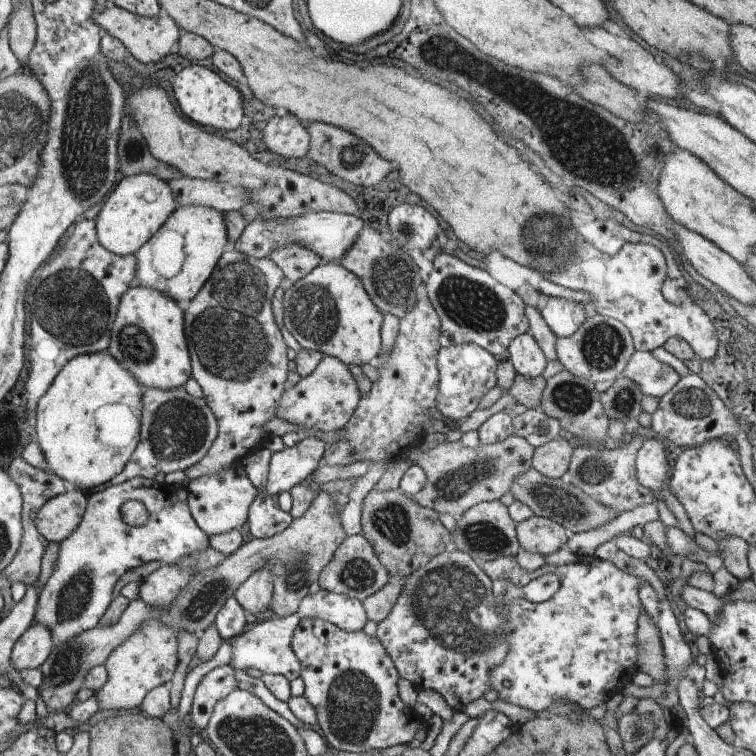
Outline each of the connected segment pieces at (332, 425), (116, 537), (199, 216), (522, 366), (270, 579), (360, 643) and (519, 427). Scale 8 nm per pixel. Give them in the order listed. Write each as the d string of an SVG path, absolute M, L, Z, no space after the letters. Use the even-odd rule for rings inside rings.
M323 355L312 374L282 392L282 404L276 406L276 416L307 430L340 431L350 422L359 403L358 386L348 366L336 357Z
M138 478L112 485L87 498L87 508L84 511L82 522L68 538L60 542L54 572L39 592L34 622L30 626L38 626L38 624L46 626L52 633L52 640L55 642L76 640L76 636L80 636L82 632L98 626L98 620L102 618L102 614L106 612L106 608L112 602L114 586L125 572L154 561L164 565L174 565L174 562L178 562L180 558L192 552L206 550L210 546L210 537L192 516L187 502L182 502L176 496L176 490L174 486L158 483L155 479ZM139 499L142 504L148 506L148 524L133 527L123 519L122 506L129 500Z
M180 206L171 215L171 218L159 228L159 231L135 252L138 266L136 267L134 285L156 288L156 290L164 292L166 296L172 296L172 300L187 304L202 290L206 280L212 276L218 260L222 258L229 247L228 228L226 228L224 212L206 206Z
M524 333L508 347L508 359L526 378L538 378L546 368L546 354L531 334Z
M266 565L262 570L254 572L247 582L235 592L238 604L246 612L258 614L271 608L271 600L274 598L274 574Z
M307 618L299 624L298 628L296 628L291 647L293 648L296 658L300 660L300 666L302 666L299 678L302 678L302 682L304 682L304 698L314 707L318 726L320 726L322 735L326 739L329 747L331 746L337 750L354 754L384 750L384 748L396 746L396 744L406 744L406 742L412 742L415 733L422 728L423 717L416 713L414 708L408 706L408 704L404 704L404 702L402 702L402 698L398 696L398 686L396 686L396 684L398 684L399 669L395 667L395 662L392 660L391 655L387 652L387 649L384 648L382 642L378 640L377 636L367 635L363 630L346 632L332 622L326 622L322 619L312 620L312 618Z
M528 409L512 417L513 434L524 438L534 448L560 438L561 426L540 409Z

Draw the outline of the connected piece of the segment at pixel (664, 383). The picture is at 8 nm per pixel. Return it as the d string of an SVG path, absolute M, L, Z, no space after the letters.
M635 350L622 376L636 382L643 394L652 398L662 398L680 382L680 376L674 371L670 359L661 353L648 351Z

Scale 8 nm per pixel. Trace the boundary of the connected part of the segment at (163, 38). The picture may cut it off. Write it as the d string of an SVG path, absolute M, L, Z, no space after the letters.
M112 6L112 8L106 8L102 13L96 15L96 24L100 24L100 28L104 28L110 36L118 38L126 46L127 51L142 64L158 62L164 56L168 56L172 46L179 42L180 38L180 26L165 12L146 18L118 6Z

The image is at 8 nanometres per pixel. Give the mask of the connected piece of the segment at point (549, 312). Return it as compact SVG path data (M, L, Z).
M550 297L541 314L557 337L574 334L586 319L582 303L558 297Z

